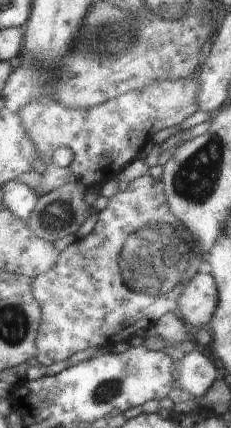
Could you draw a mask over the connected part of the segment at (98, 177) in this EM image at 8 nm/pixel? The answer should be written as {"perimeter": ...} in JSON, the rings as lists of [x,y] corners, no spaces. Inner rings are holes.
{"perimeter":[[[192,76],[179,81],[156,80],[143,91],[128,91],[88,110],[68,109],[63,107],[61,103],[54,102],[49,98],[49,95],[30,101],[20,109],[19,117],[33,145],[36,145],[39,153],[43,156],[42,162],[47,170],[45,174],[41,174],[44,177],[42,192],[35,191],[36,194],[41,196],[48,191],[60,188],[66,183],[76,183],[84,190],[100,188],[108,180],[116,178],[128,164],[140,158],[143,146],[153,138],[156,132],[180,125],[181,122],[184,122],[186,118],[192,116],[198,110],[198,91],[199,80],[196,76]],[[58,148],[70,148],[72,150],[74,157],[68,166],[59,167],[52,162],[52,154]]]}

